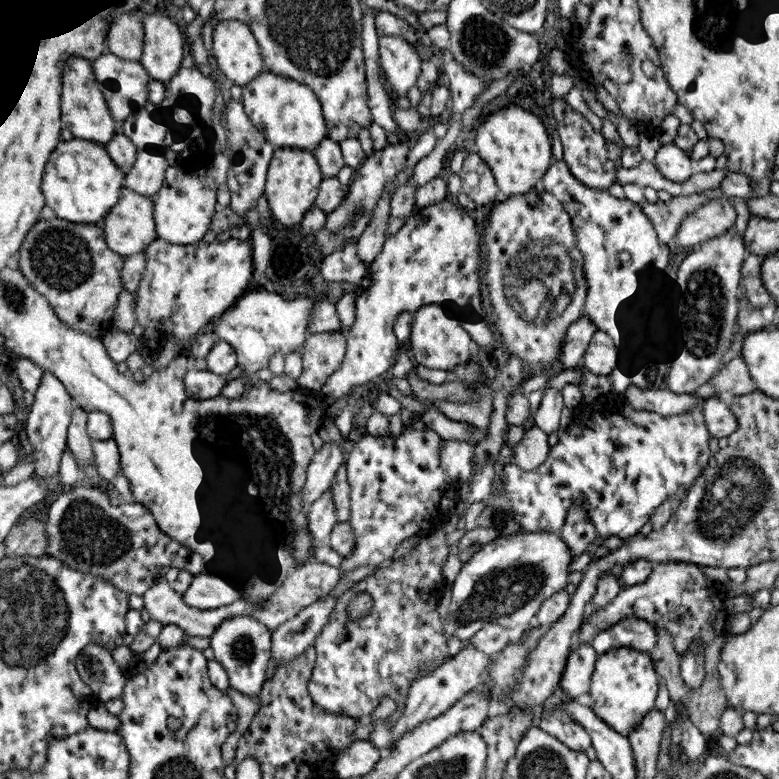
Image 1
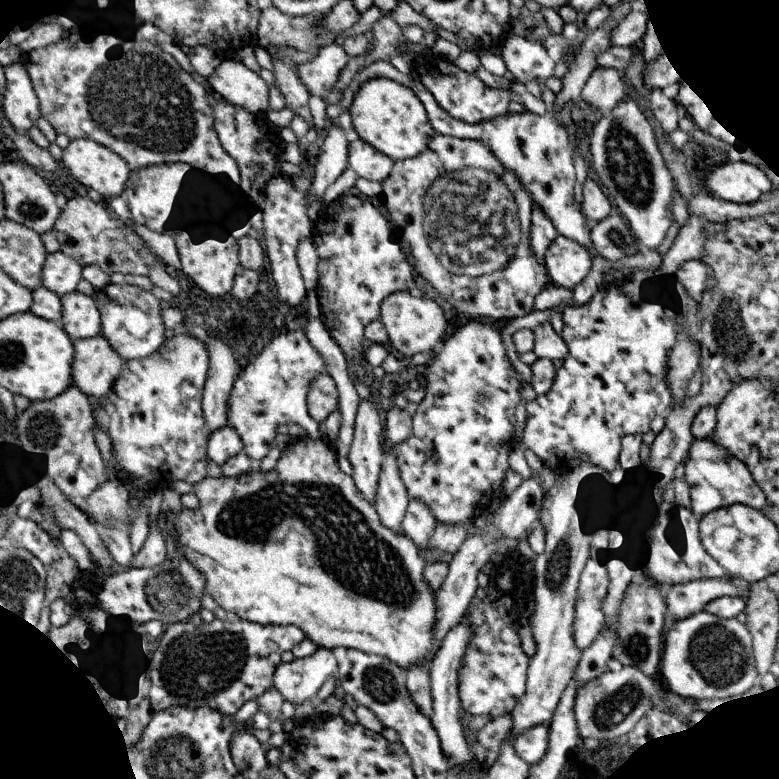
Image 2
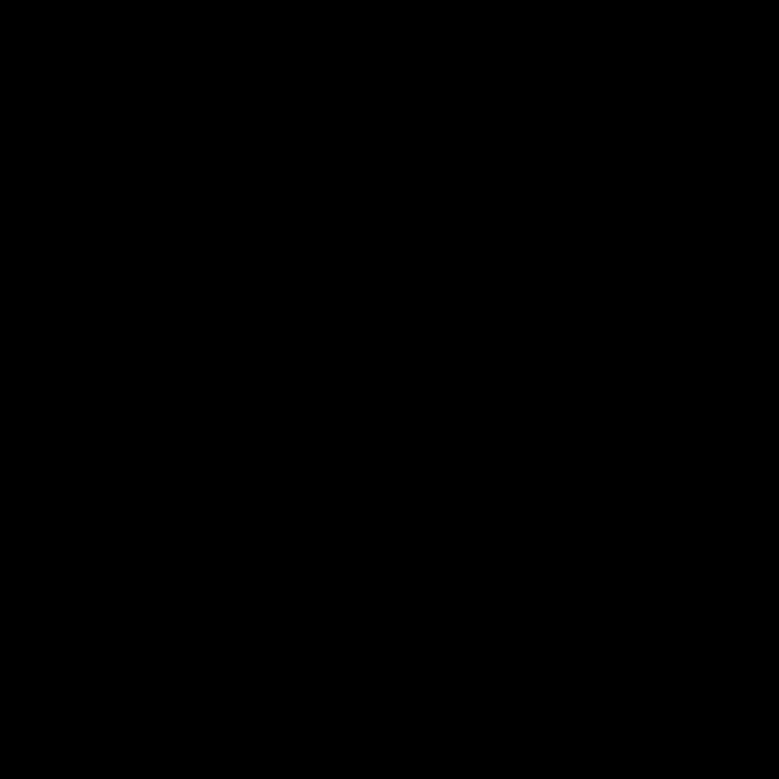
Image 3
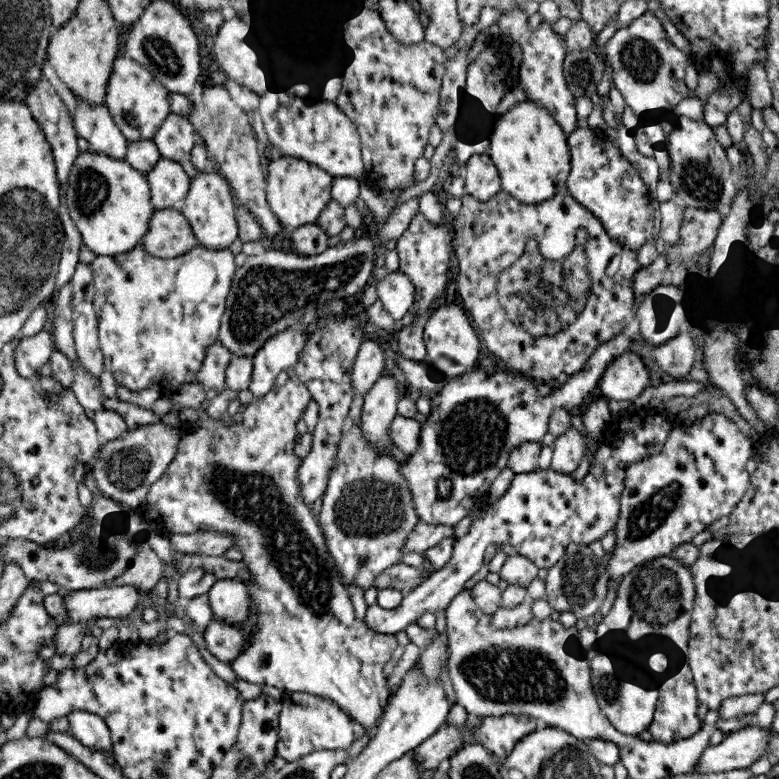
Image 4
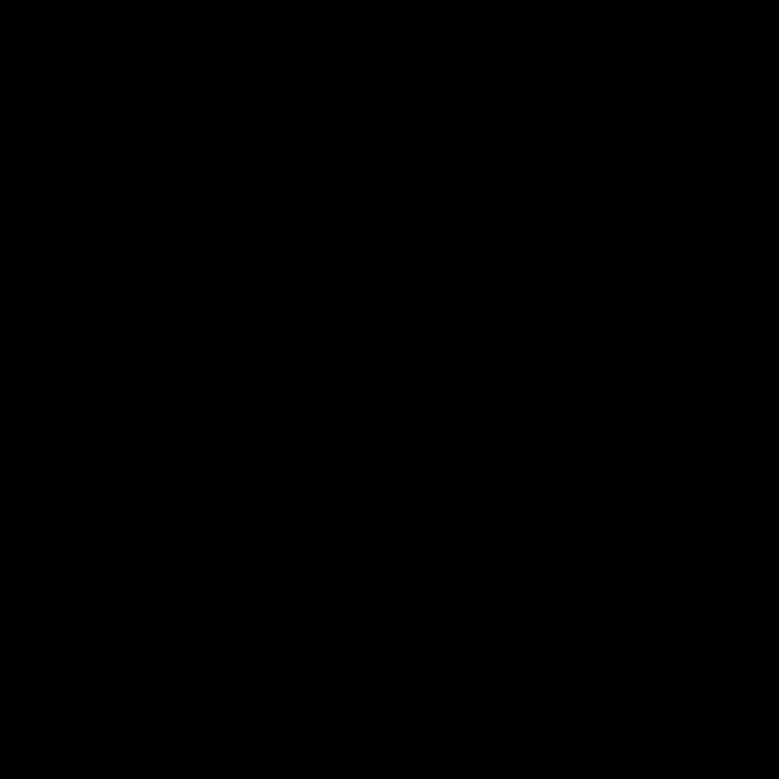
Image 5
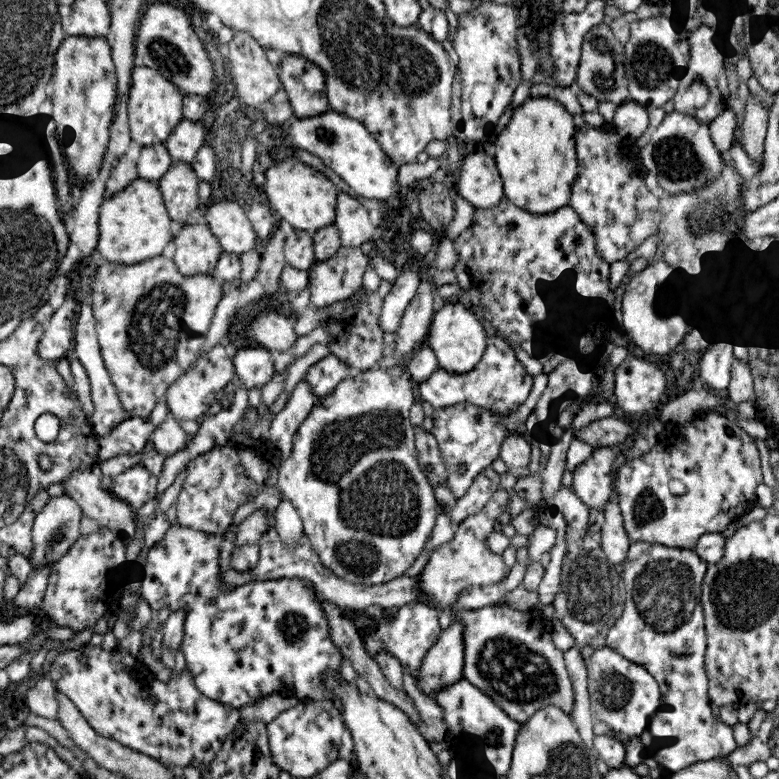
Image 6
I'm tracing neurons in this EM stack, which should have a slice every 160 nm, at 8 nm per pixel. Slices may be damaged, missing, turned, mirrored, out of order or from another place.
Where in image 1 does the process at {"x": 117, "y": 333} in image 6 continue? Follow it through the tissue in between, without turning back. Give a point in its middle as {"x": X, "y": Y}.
{"x": 183, "y": 289}

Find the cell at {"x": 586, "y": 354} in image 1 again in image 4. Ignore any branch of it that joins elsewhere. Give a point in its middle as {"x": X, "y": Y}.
{"x": 626, "y": 377}

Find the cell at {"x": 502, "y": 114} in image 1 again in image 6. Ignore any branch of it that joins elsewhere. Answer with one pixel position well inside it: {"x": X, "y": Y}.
{"x": 535, "y": 154}

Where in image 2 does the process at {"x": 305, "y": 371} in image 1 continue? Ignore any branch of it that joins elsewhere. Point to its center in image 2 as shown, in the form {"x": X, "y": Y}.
{"x": 322, "y": 397}

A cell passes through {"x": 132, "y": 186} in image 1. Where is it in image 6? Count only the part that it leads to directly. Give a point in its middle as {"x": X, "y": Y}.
{"x": 179, "y": 188}

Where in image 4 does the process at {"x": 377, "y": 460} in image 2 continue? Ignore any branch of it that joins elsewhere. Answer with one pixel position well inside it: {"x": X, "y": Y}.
{"x": 368, "y": 364}

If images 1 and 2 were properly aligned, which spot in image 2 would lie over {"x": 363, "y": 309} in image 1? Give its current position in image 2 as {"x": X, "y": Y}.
{"x": 328, "y": 331}

